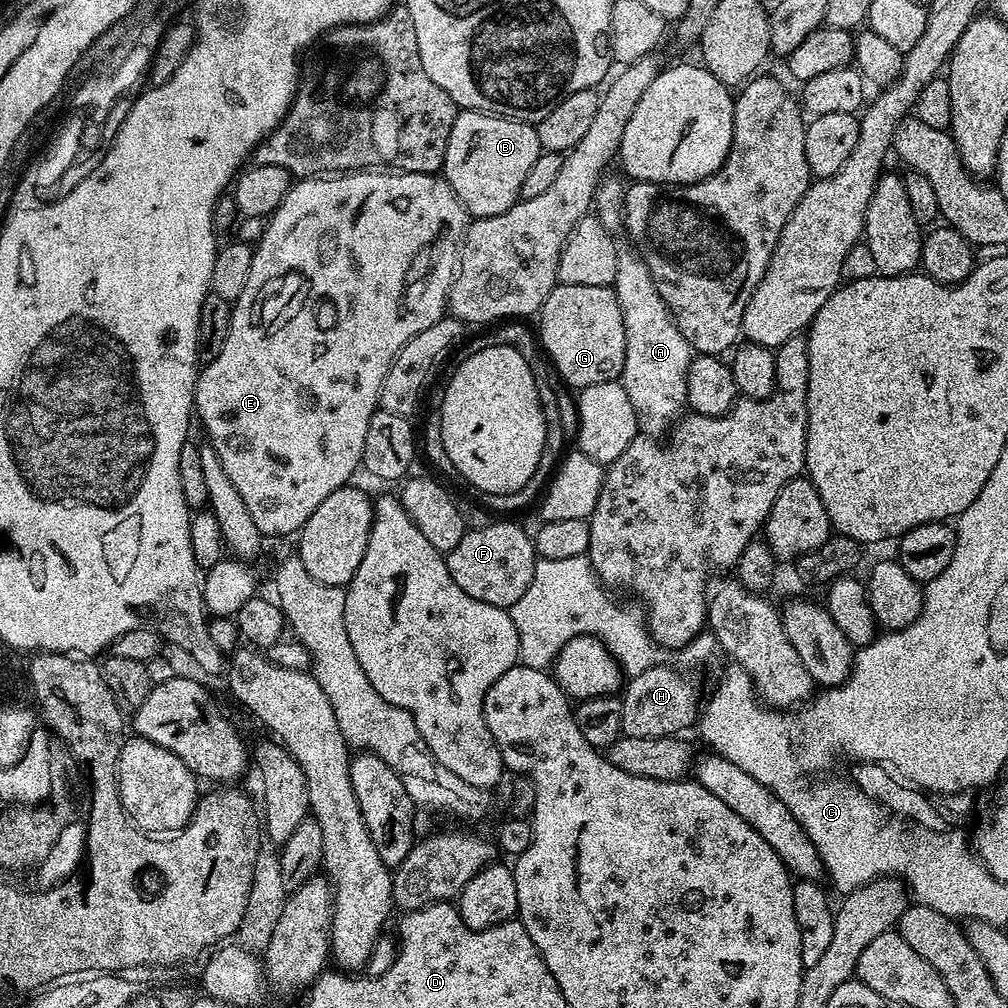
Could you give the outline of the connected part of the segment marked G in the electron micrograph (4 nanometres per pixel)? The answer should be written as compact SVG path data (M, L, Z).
M557 283L540 308L539 320L538 339L543 351L554 369L555 375L559 379L561 376L573 388L572 390L594 386L598 382L620 380L623 377L626 362L626 326L622 318L622 306L611 287L570 286Z

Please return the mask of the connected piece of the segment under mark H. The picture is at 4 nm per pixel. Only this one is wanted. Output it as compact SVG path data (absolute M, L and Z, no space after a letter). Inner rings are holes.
M667 663L655 664L650 670L631 677L623 685L620 701L622 702L622 733L634 738L647 736L674 736L683 733L683 728L688 728L697 723L698 700L696 704L696 688L680 672L667 668Z

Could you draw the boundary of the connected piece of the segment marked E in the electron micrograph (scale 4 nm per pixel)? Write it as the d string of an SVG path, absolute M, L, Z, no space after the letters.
M361 170L343 174L325 174L315 178L300 178L291 185L283 202L267 217L267 224L259 243L255 245L250 274L242 294L232 304L230 330L226 334L226 346L214 362L204 364L196 382L195 415L208 427L207 443L211 444L222 462L230 482L234 482L242 502L250 509L258 530L265 537L288 536L299 533L304 523L334 494L345 487L348 480L361 467L366 446L366 430L370 430L370 418L378 410L380 387L396 360L396 354L422 330L430 330L445 319L448 292L458 272L458 249L462 244L465 228L470 217L462 202L454 194L443 175L430 172L402 172L399 170Z

